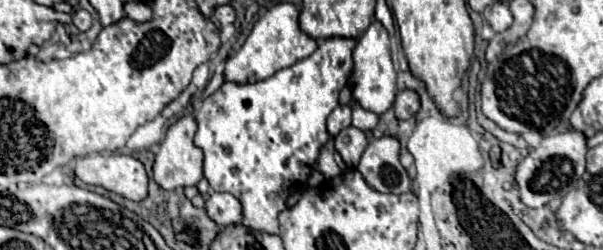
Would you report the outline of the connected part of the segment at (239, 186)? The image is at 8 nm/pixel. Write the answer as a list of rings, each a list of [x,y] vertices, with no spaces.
[[[352,38],[320,40],[316,52],[308,58],[252,84],[224,82],[196,108],[194,116],[198,132],[194,144],[204,152],[204,178],[216,192],[228,192],[242,202],[242,224],[246,228],[278,234],[278,212],[286,208],[288,196],[298,190],[298,186],[304,186],[316,170],[318,152],[330,140],[330,134],[326,132],[326,118],[338,106],[338,94],[352,72],[354,46],[356,40]]]

